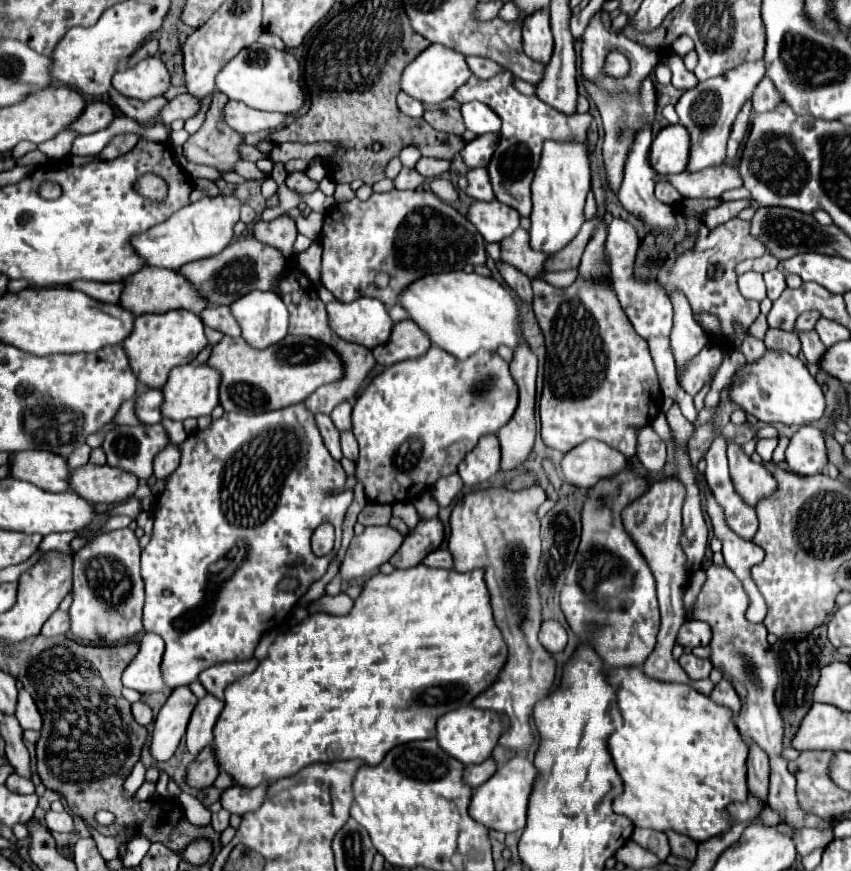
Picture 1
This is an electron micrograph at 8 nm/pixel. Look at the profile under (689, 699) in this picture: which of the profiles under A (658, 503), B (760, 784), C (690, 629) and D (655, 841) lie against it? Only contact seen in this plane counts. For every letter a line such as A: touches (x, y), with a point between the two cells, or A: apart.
A: touches (673, 682)
B: touches (746, 766)
C: apart
D: touches (649, 828)

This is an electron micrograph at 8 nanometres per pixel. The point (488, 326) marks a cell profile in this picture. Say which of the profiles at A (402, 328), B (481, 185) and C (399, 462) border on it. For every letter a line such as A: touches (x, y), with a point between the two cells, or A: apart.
A: touches (422, 329)
B: apart
C: touches (459, 358)

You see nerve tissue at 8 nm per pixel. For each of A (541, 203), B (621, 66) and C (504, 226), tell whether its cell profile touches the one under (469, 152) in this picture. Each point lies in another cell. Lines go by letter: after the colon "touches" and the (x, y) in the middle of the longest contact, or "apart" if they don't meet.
A: apart
B: apart
C: apart

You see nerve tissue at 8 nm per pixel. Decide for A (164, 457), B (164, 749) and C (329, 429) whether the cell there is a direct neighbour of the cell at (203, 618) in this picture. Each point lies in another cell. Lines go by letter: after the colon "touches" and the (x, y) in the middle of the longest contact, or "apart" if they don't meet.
A: touches (179, 461)
B: touches (179, 686)
C: touches (330, 454)

